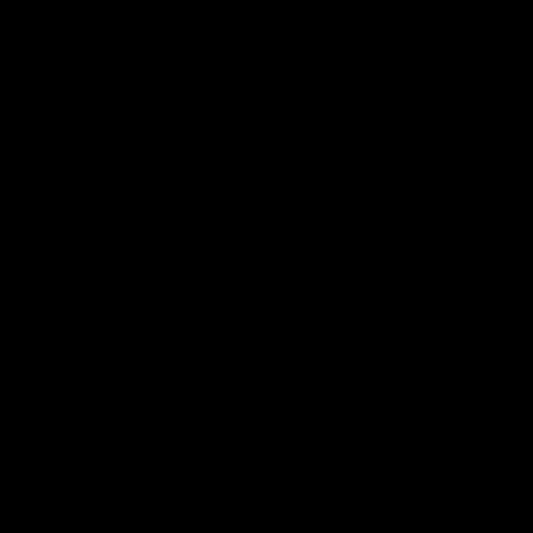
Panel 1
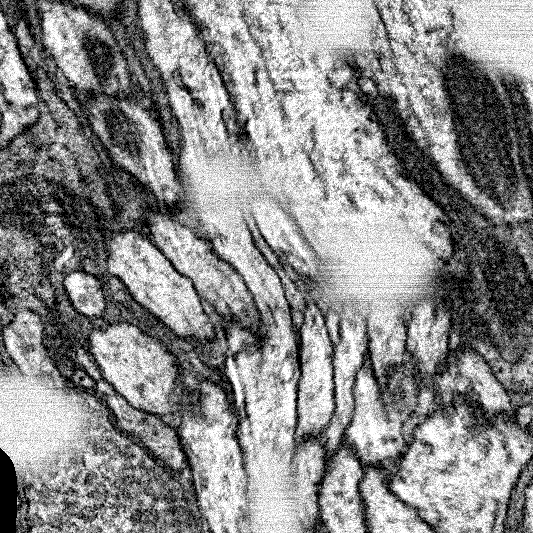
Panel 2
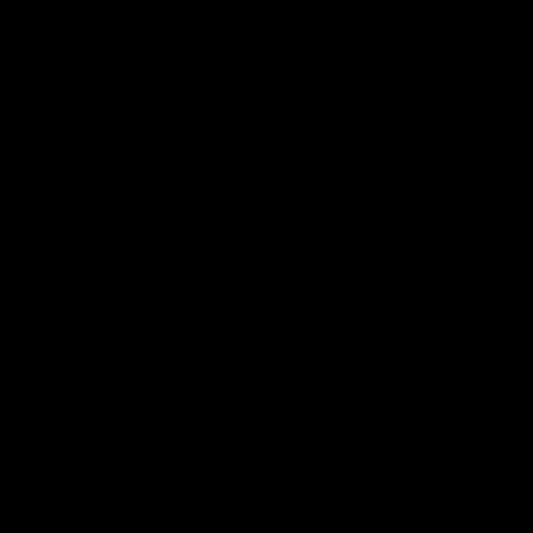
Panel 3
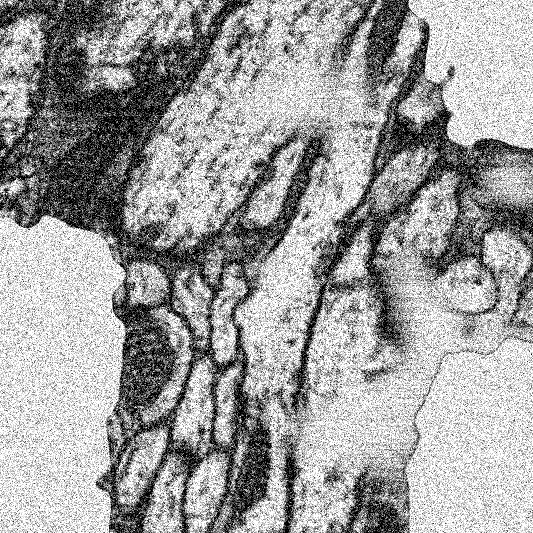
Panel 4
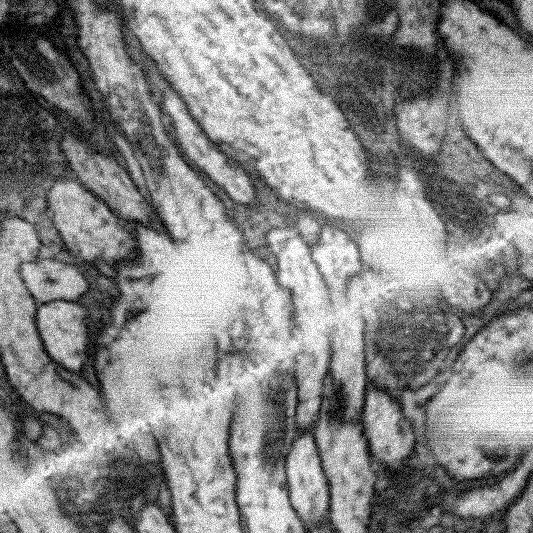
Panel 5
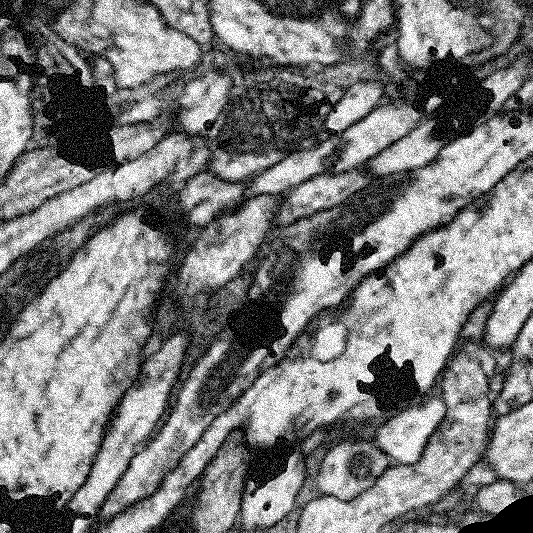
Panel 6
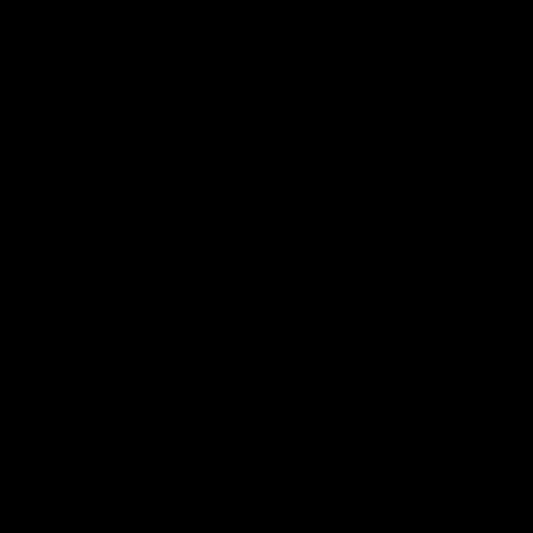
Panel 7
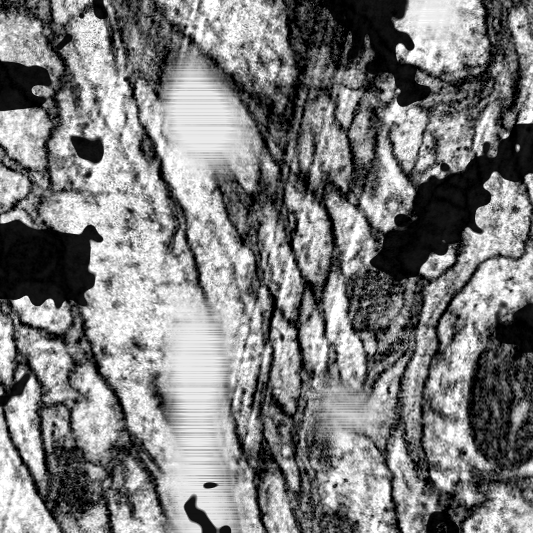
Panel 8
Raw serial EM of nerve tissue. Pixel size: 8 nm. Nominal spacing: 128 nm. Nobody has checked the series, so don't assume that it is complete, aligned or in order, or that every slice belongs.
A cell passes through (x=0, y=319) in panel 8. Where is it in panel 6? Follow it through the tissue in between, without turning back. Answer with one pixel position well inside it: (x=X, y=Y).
(x=517, y=451)

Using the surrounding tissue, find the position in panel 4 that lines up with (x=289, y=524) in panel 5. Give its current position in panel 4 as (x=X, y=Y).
(x=234, y=513)

